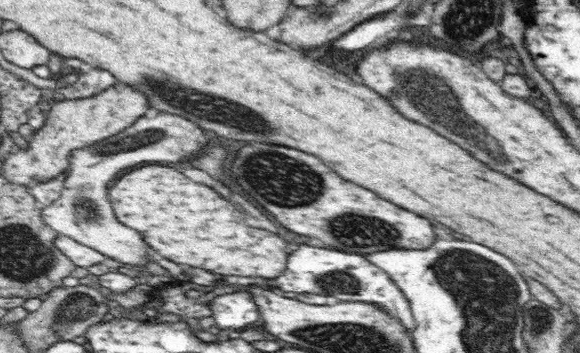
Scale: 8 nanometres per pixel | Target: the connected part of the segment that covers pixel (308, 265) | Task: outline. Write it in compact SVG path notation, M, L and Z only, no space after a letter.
M298 245L299 249L288 255L285 272L281 277L275 279L277 291L275 293L294 292L295 294L313 293L329 297L333 301L340 302L365 302L377 304L383 310L389 312L391 316L399 319L399 322L408 331L412 332L416 327L415 318L411 313L411 306L406 296L399 290L393 282L379 267L370 263L368 256L361 254L335 250L334 248L321 249L315 245Z

